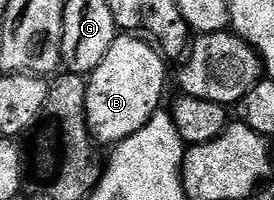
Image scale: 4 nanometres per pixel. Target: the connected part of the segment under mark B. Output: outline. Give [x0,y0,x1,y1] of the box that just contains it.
[86,35,165,147]

